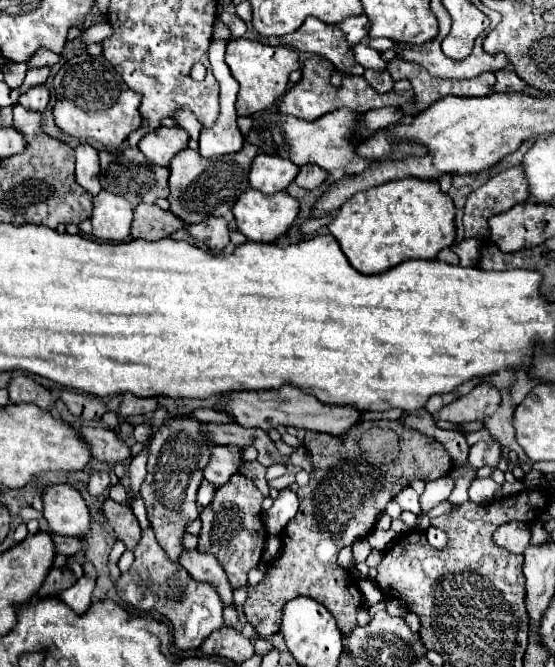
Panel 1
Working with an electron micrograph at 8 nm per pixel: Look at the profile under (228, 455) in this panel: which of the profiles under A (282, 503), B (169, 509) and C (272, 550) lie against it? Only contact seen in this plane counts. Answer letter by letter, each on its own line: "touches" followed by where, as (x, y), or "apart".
A: apart
B: touches (206, 462)
C: apart

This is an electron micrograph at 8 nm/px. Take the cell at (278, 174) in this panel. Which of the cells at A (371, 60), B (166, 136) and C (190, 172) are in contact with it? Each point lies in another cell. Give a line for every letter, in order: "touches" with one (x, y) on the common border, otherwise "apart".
A: apart
B: apart
C: touches (250, 169)

